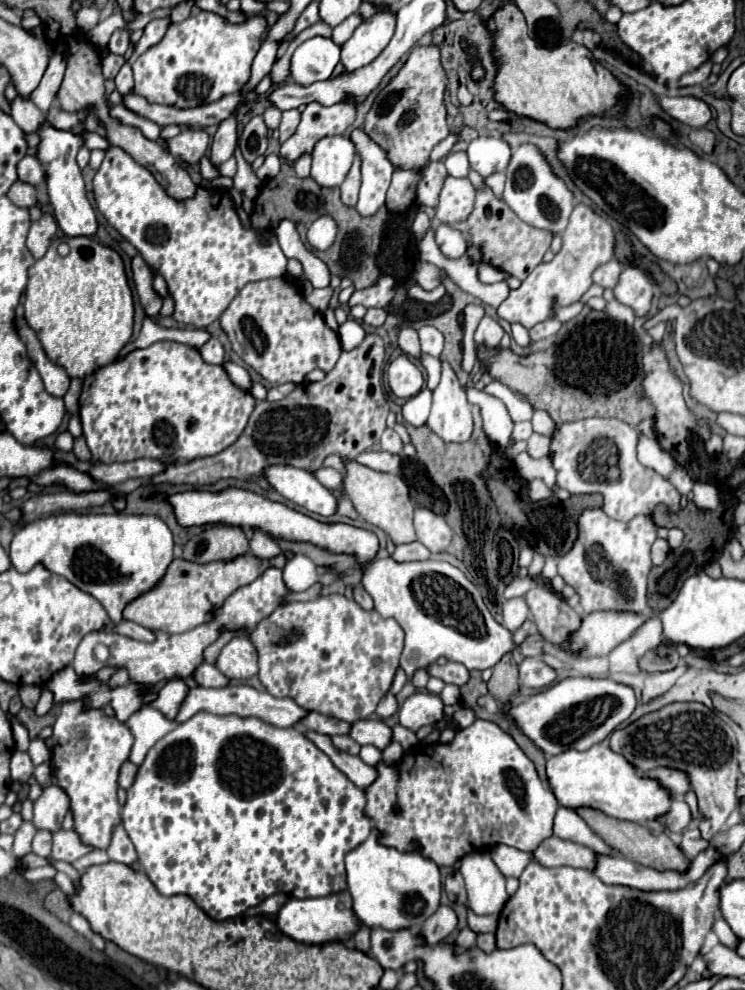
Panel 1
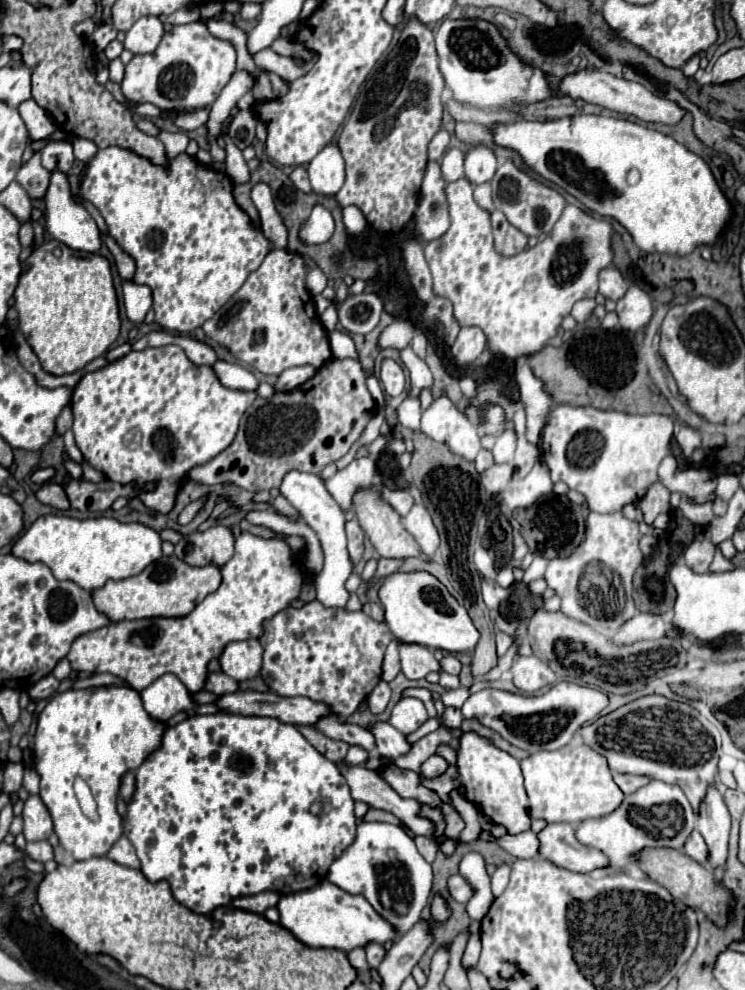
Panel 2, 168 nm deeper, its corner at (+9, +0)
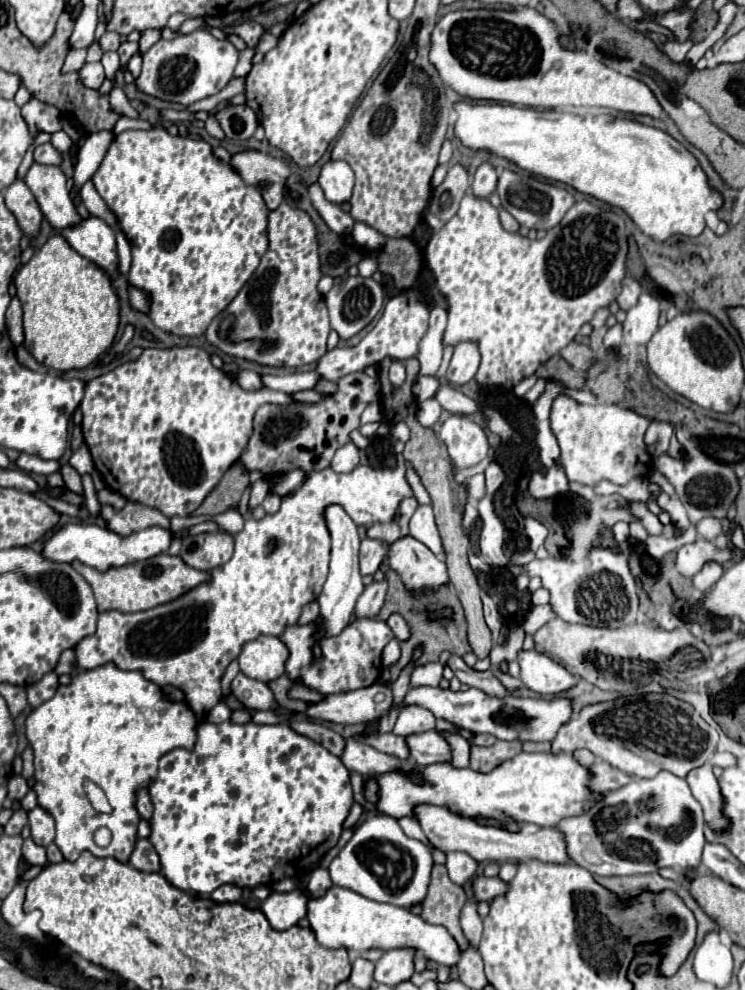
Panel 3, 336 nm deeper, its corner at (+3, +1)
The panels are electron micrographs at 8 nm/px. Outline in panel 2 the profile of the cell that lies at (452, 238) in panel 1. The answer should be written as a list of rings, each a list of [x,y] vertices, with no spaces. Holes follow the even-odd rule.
[[[429,161],[421,185],[421,199],[415,211],[415,225],[425,241],[435,241],[443,237],[449,229],[449,213],[445,201],[445,181],[439,171],[437,161]]]

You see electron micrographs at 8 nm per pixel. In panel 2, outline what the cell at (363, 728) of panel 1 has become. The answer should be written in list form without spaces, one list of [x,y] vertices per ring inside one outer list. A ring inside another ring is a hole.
[[[373,723],[367,727],[373,737],[375,737],[375,747],[377,753],[381,757],[389,757],[389,759],[397,759],[399,755],[405,755],[409,751],[409,743],[405,741],[405,735],[401,731],[397,731],[395,727],[391,727],[389,723]]]

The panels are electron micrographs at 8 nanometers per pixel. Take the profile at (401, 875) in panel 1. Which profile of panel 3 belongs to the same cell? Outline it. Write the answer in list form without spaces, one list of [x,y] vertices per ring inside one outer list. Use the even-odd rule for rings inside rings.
[[[367,816],[355,830],[345,848],[331,860],[329,874],[335,886],[349,888],[365,898],[409,908],[423,902],[431,878],[433,856],[431,848],[419,840],[405,836],[401,826],[391,816]]]

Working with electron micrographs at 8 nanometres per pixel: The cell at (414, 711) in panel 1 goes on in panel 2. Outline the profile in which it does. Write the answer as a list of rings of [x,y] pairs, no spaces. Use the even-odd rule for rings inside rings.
[[[403,697],[391,711],[391,719],[389,723],[399,729],[401,733],[413,733],[417,731],[425,721],[429,719],[427,709],[423,705],[421,699],[415,697]]]

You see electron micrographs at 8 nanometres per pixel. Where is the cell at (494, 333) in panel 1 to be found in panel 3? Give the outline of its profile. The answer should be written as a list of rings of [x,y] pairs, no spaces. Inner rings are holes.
[[[463,342],[463,344],[455,346],[455,352],[453,352],[451,364],[447,368],[445,380],[449,384],[455,384],[455,386],[467,384],[477,374],[479,360],[481,360],[481,356],[479,356],[475,342]]]

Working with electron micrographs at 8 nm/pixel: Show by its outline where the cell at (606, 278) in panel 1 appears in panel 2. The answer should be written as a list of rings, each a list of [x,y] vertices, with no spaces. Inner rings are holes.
[[[607,267],[599,273],[599,293],[603,297],[617,301],[625,295],[625,289],[627,289],[627,283],[615,267]]]

